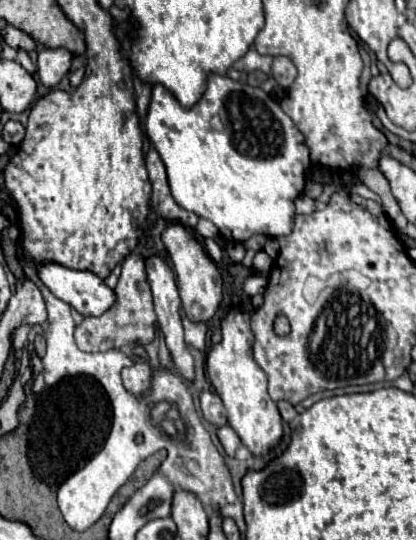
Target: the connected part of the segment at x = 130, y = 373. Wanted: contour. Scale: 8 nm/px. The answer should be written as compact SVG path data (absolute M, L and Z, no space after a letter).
M143 347L135 349L135 353L139 355L139 361L137 361L133 367L123 369L123 383L125 383L127 391L131 391L131 393L135 393L135 395L141 395L141 393L145 393L147 387L149 387L151 367L149 367L147 361L145 361L145 351L143 351Z

